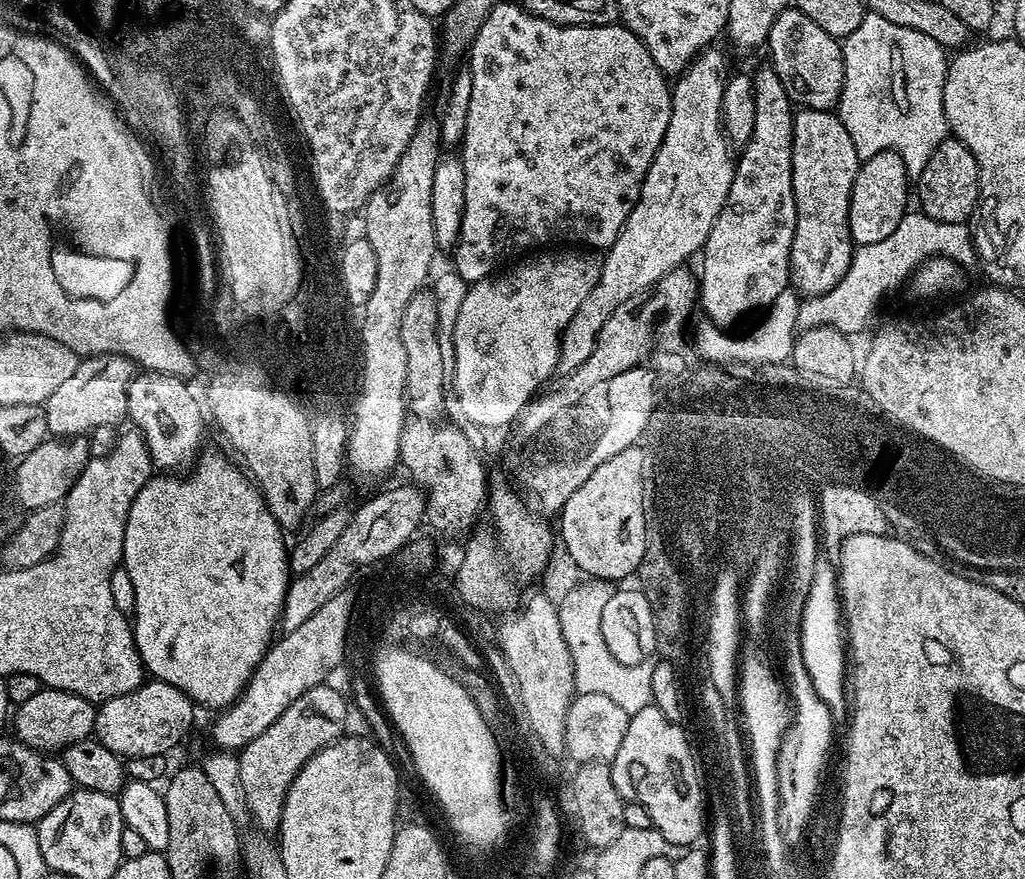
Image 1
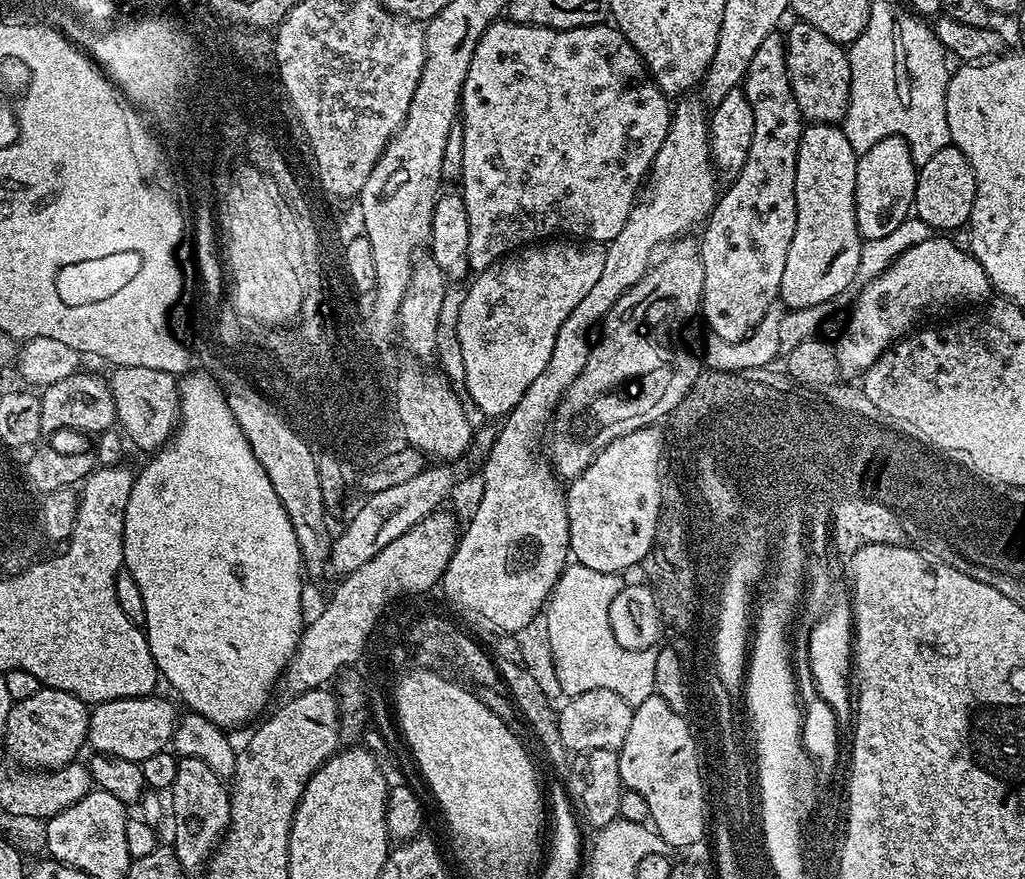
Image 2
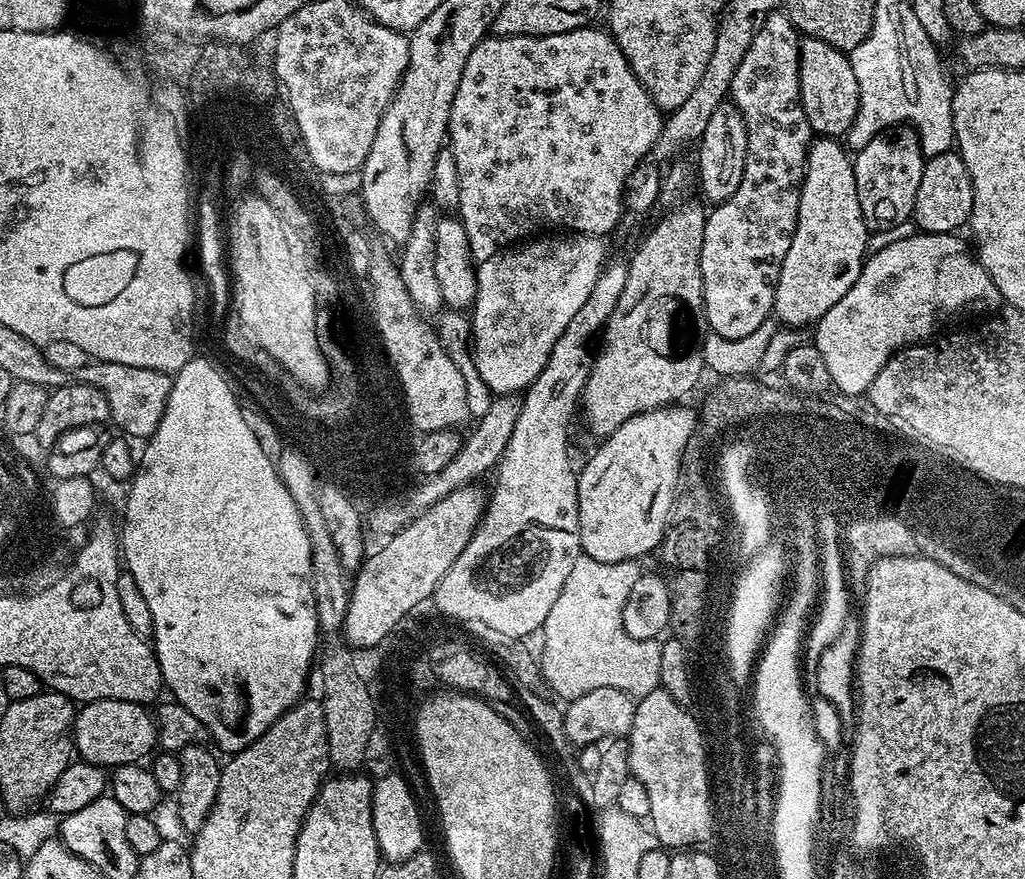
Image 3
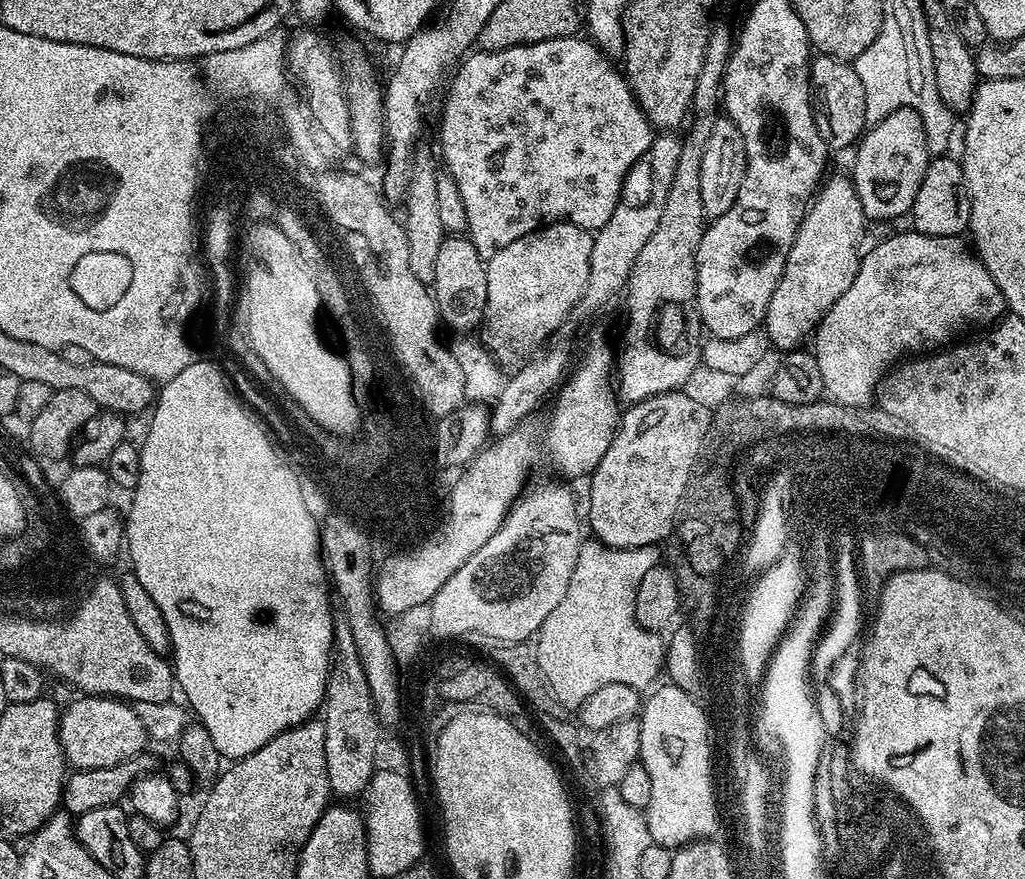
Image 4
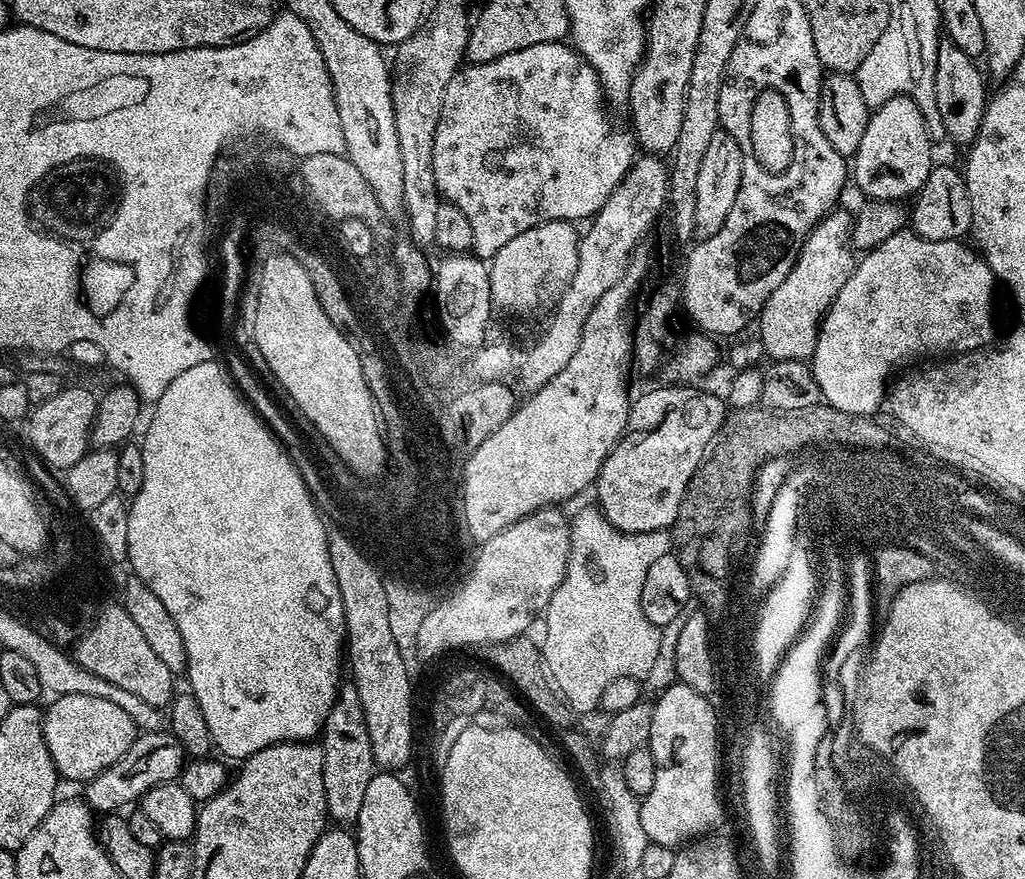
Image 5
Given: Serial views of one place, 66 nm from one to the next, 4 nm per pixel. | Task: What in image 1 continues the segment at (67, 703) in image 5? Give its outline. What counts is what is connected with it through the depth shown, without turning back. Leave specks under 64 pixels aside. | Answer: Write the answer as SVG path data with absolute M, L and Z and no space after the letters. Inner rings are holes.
M155 678L149 679L141 684L138 690L134 690L125 696L110 698L96 709L96 731L95 739L100 741L106 750L121 758L131 758L133 756L162 756L171 753L171 748L175 744L180 744L184 740L184 735L192 728L192 723L196 720L197 705L193 704L178 686L170 686L166 682Z

